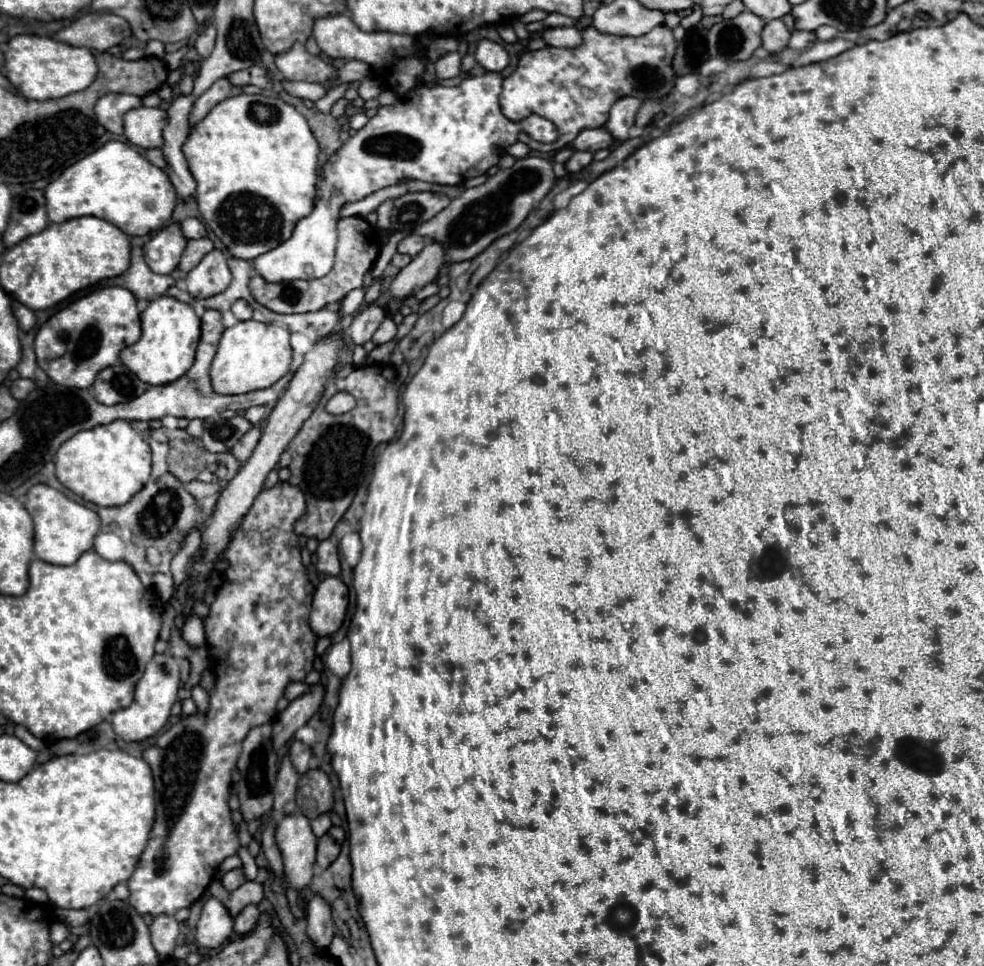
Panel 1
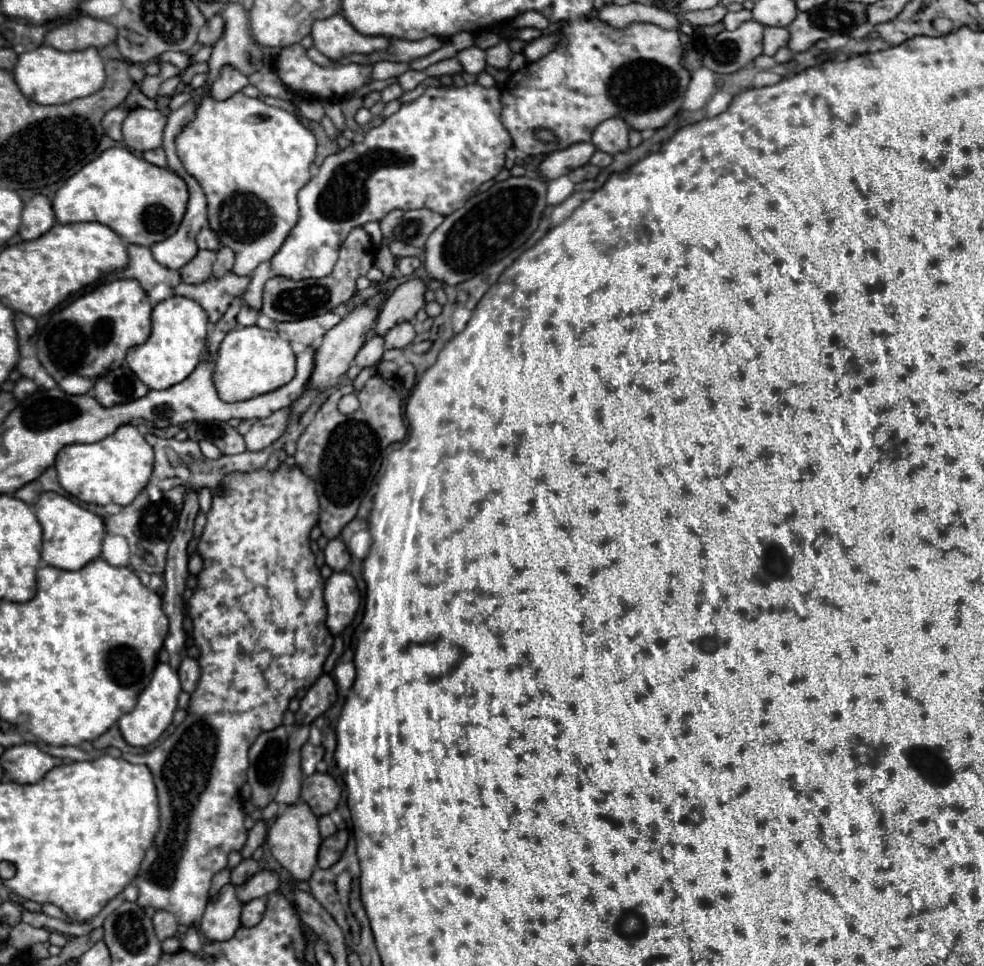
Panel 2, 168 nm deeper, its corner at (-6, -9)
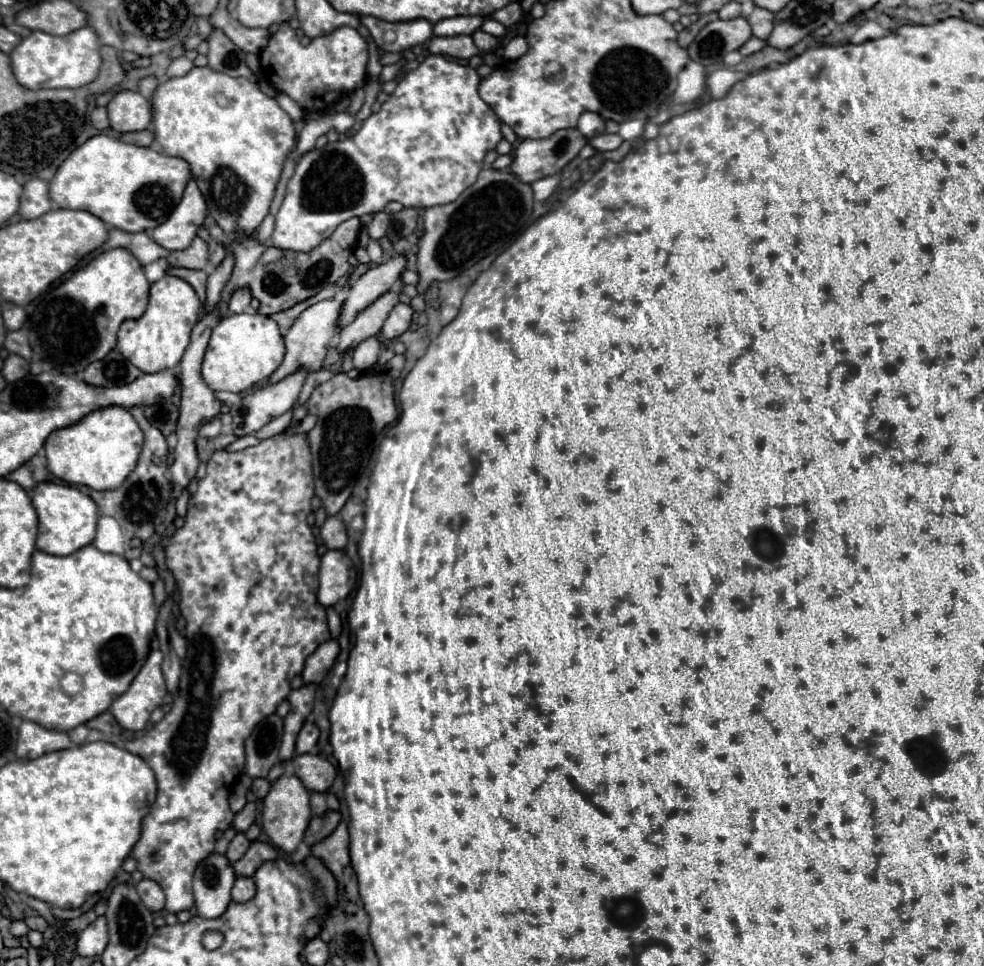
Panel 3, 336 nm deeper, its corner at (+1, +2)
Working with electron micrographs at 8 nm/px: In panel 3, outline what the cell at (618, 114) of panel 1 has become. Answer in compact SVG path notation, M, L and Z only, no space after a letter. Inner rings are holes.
M582 113L578 119L578 129L586 139L592 139L594 135L604 133L604 119L598 113Z

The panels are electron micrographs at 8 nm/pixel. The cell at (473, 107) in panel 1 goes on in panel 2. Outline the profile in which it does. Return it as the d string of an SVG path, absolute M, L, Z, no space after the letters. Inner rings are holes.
M441 78L441 82L441 88L429 86L411 104L401 104L393 116L385 118L377 128L365 132L365 140L361 144L351 144L323 160L319 174L299 190L299 222L269 262L275 276L295 282L307 278L325 278L333 272L339 258L339 248L347 238L347 232L353 228L371 220L379 222L395 208L431 208L433 212L449 216L455 212L455 208L461 208L483 182L493 180L501 172L505 164L505 152L513 146L513 142L501 124L499 88L485 88L481 84L455 88L451 78Z

